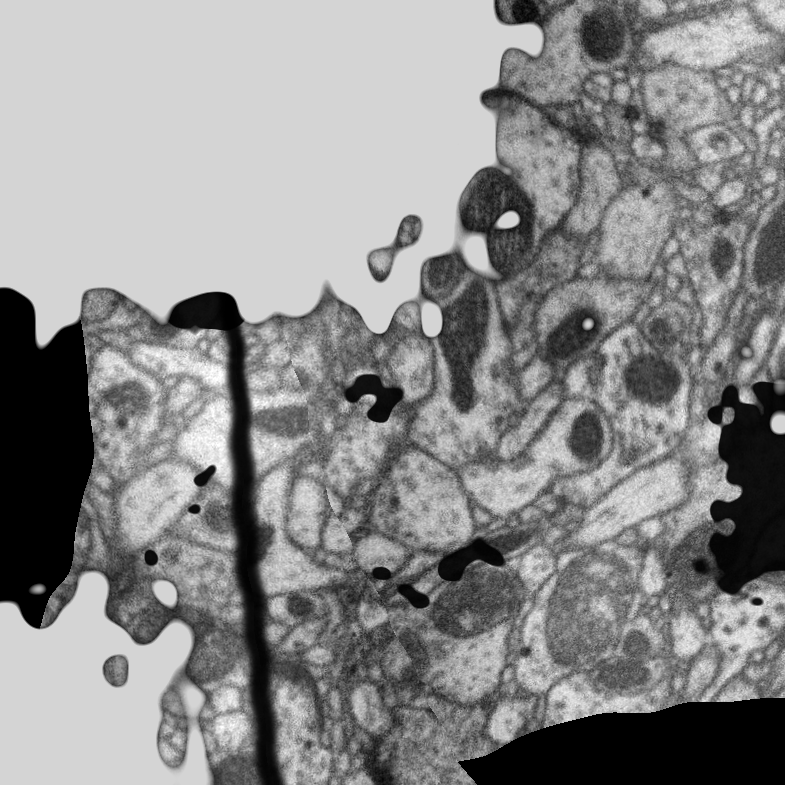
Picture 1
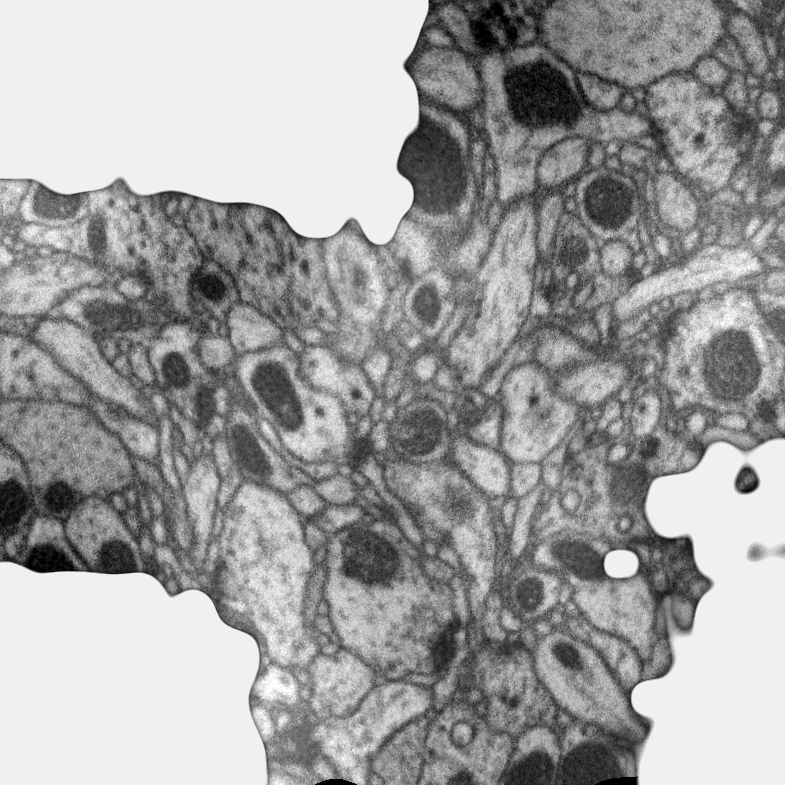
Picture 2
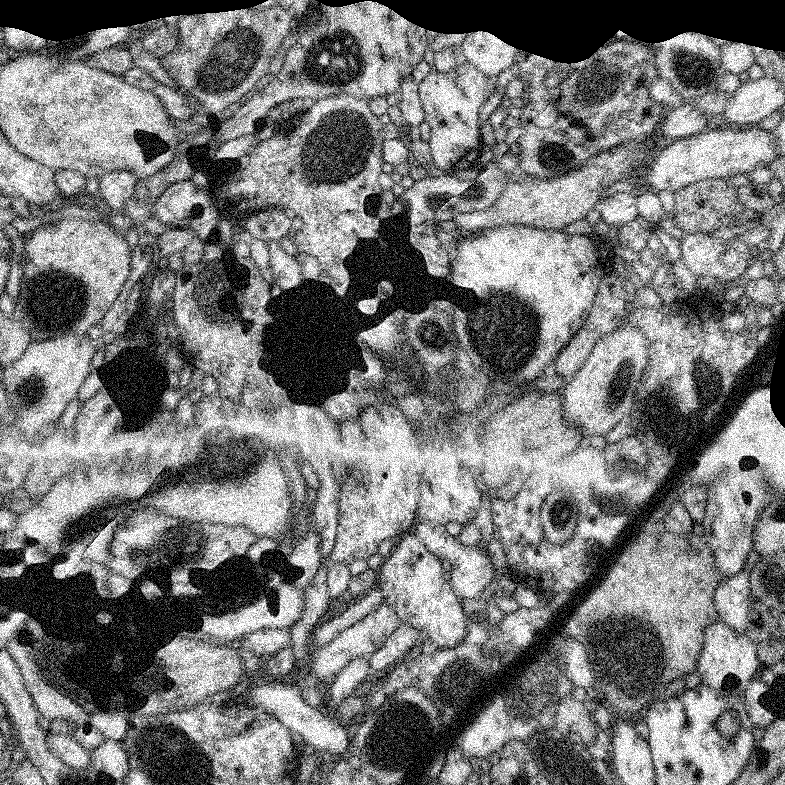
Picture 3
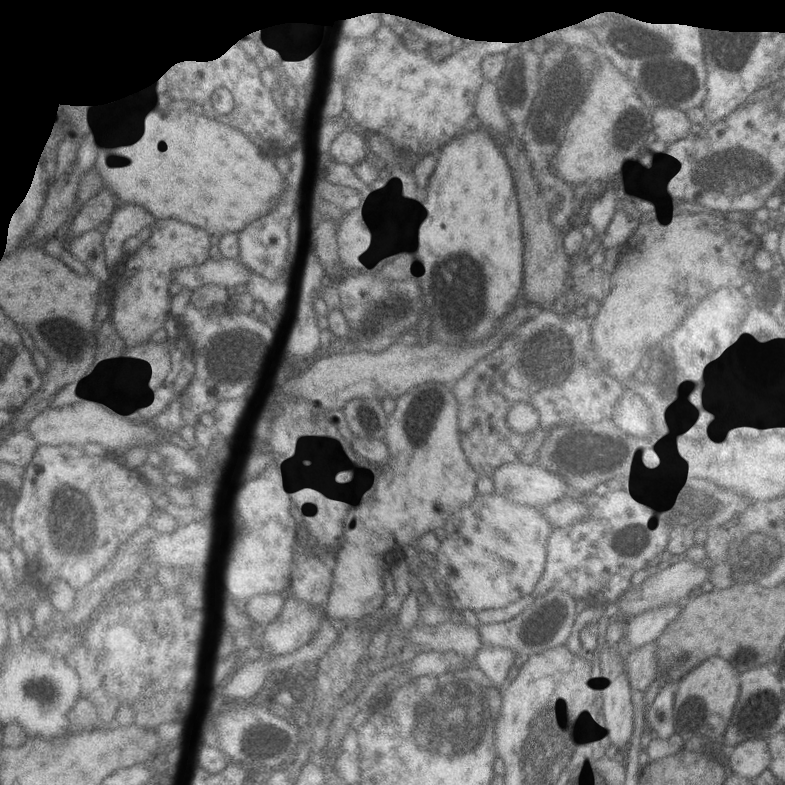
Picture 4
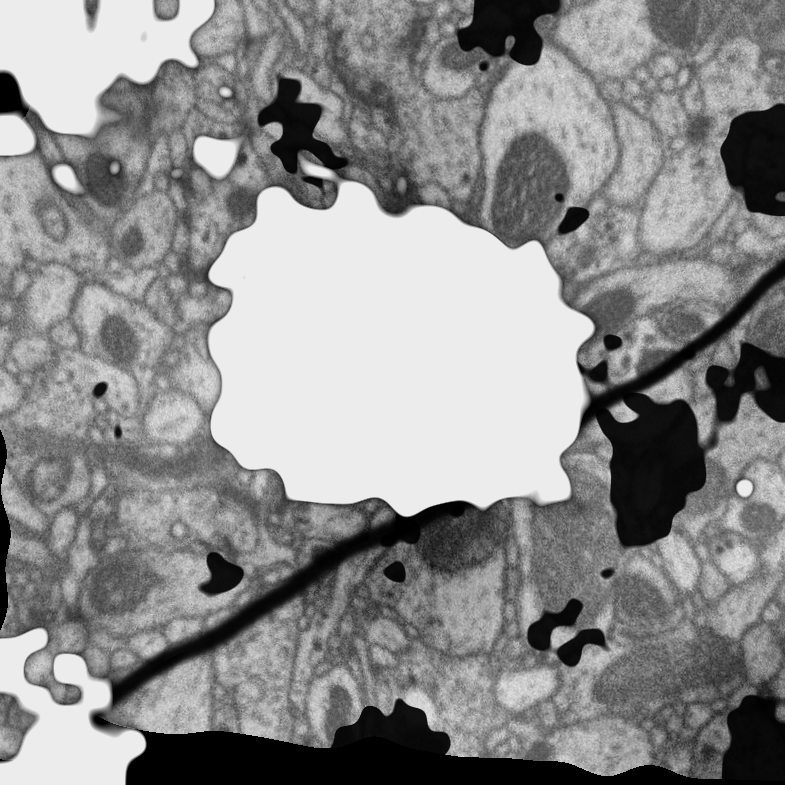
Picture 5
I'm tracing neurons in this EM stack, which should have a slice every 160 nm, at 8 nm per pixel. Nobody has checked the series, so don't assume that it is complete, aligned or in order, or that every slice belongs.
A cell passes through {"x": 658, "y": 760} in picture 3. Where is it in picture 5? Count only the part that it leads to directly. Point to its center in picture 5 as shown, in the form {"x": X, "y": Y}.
{"x": 732, "y": 555}

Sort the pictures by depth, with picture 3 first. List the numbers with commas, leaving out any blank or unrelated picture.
3, 1, 5, 4, 2

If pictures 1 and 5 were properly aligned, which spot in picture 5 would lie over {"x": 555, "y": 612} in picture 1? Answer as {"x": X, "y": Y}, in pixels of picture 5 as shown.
{"x": 541, "y": 547}

